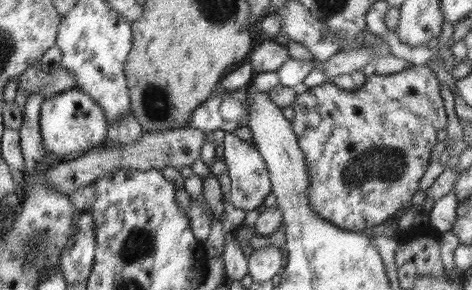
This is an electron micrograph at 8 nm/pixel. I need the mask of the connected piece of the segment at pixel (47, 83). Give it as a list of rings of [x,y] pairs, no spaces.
[[[40,63],[29,66],[19,76],[19,88],[24,90],[26,96],[33,92],[42,93],[44,98],[54,96],[56,93],[75,88],[75,76],[62,65],[55,72],[42,71]]]

